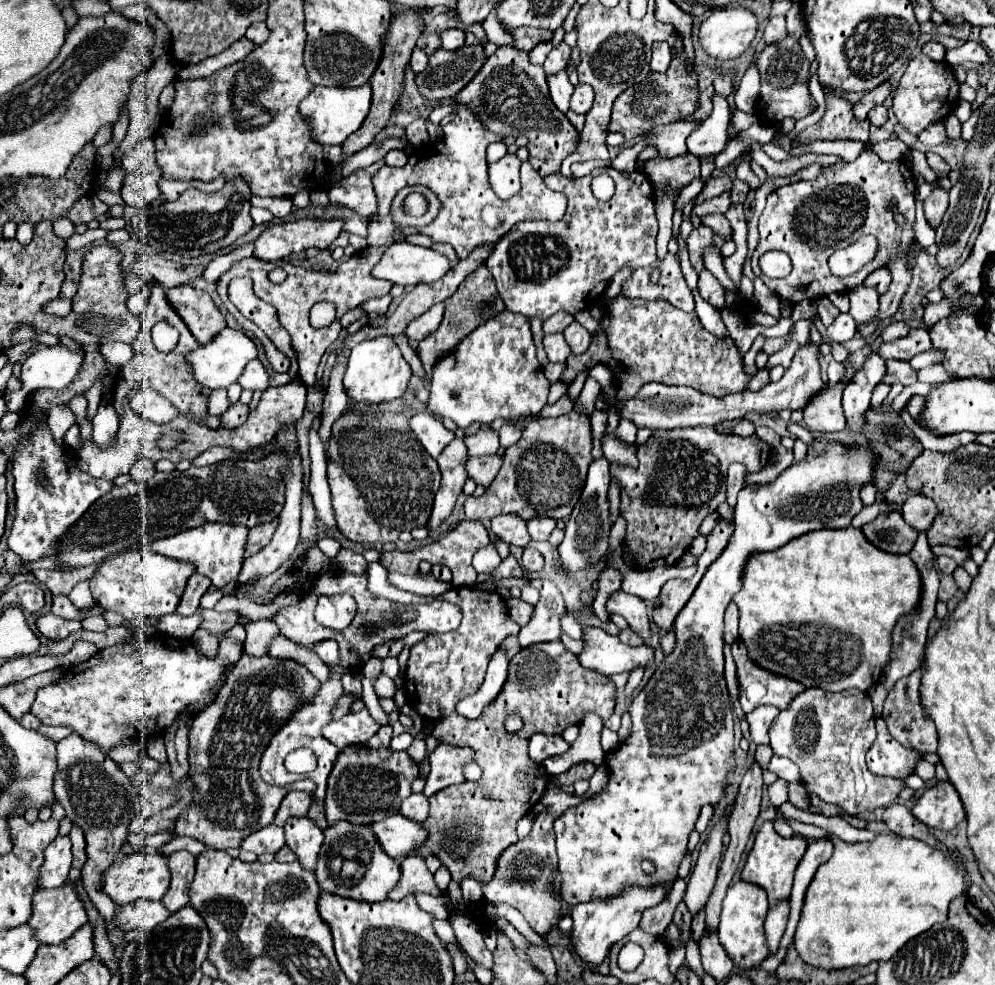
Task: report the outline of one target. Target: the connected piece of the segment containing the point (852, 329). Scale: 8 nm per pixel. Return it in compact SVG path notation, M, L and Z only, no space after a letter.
M845 314L845 318L837 318L829 328L827 328L827 336L833 340L833 342L839 342L839 344L845 344L847 340L851 340L853 336L857 334L857 324L855 320L851 318L851 314Z

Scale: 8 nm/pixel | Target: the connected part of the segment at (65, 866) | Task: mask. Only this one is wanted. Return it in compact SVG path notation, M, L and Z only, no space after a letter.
M69 836L55 838L45 850L45 862L37 876L39 888L59 888L67 882L71 870L71 842Z

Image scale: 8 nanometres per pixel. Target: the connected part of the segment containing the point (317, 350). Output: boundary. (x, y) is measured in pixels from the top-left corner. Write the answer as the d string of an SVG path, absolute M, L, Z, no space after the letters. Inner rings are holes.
M365 248L365 250L357 252L357 254L353 254L351 258L341 260L337 272L331 272L331 274L327 274L327 272L315 272L315 270L305 270L305 268L297 268L297 266L287 264L285 260L263 262L263 260L257 260L257 258L251 256L251 258L243 258L243 260L239 260L239 262L233 262L233 266L219 278L219 282L217 282L217 292L219 292L221 300L223 300L223 306L227 308L229 314L233 314L233 318L237 320L237 324L239 324L243 330L249 330L249 332L263 344L271 368L273 368L275 372L287 372L287 368L289 368L287 356L281 354L281 352L271 344L271 340L263 334L263 330L259 330L253 322L245 320L245 316L241 316L241 312L239 312L239 310L229 302L229 298L227 298L227 286L229 286L229 282L231 282L233 278L237 278L237 276L249 276L249 278L253 280L255 296L261 298L263 302L275 306L281 326L283 326L283 328L289 332L289 336L291 336L291 346L293 346L293 350L295 350L295 354L297 354L297 362L299 362L299 376L301 376L301 380L303 380L307 386L313 386L313 384L317 382L316 372L317 366L319 366L319 360L321 360L323 352L339 338L341 324L335 320L335 322L333 322L331 326L327 326L327 328L319 328L319 330L313 328L313 326L309 324L309 310L311 310L311 306L317 304L317 302L323 302L323 300L325 300L325 302L333 302L335 308L337 308L337 318L341 318L347 310L359 306L361 302L365 302L365 300L369 300L369 298L373 298L373 296L385 296L385 294L391 290L391 284L385 282L385 280L377 280L377 278L371 276L373 266L379 262L379 258L383 256L383 252L385 252L385 248ZM277 266L287 272L287 278L285 278L281 284L271 284L269 278L267 278L267 274L269 274L273 268L277 268Z

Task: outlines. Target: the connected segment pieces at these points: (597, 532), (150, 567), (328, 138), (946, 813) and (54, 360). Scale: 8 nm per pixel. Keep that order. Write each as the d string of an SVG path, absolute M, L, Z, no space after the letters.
M605 456L597 458L591 462L589 466L589 474L587 474L587 482L585 488L581 492L581 498L577 502L577 506L571 512L571 520L565 526L565 538L559 544L559 554L563 564L569 570L587 570L589 566L597 564L601 560L601 556L607 554L607 538L609 538L609 530L611 530L611 522L609 522L609 502L607 502L607 488L609 488L611 476L609 476L609 462L605 460Z
M133 548L129 552L127 550L121 552L121 556L115 556L113 560L101 566L101 570L95 574L95 580L91 580L91 592L93 592L93 600L101 608L115 610L125 620L133 622L133 618L173 614L181 600L187 578L194 573L193 564L183 564L159 556L155 552Z
M315 86L307 98L299 104L299 114L309 122L311 136L317 144L343 144L349 134L353 134L365 120L371 106L371 86L361 88L323 88Z
M937 782L933 788L927 788L911 814L929 828L943 832L953 830L965 818L961 798L951 782Z
M65 346L41 348L27 356L21 364L22 388L17 392L3 395L10 412L18 412L25 406L29 392L39 388L59 390L65 388L79 372L83 354L75 354Z

